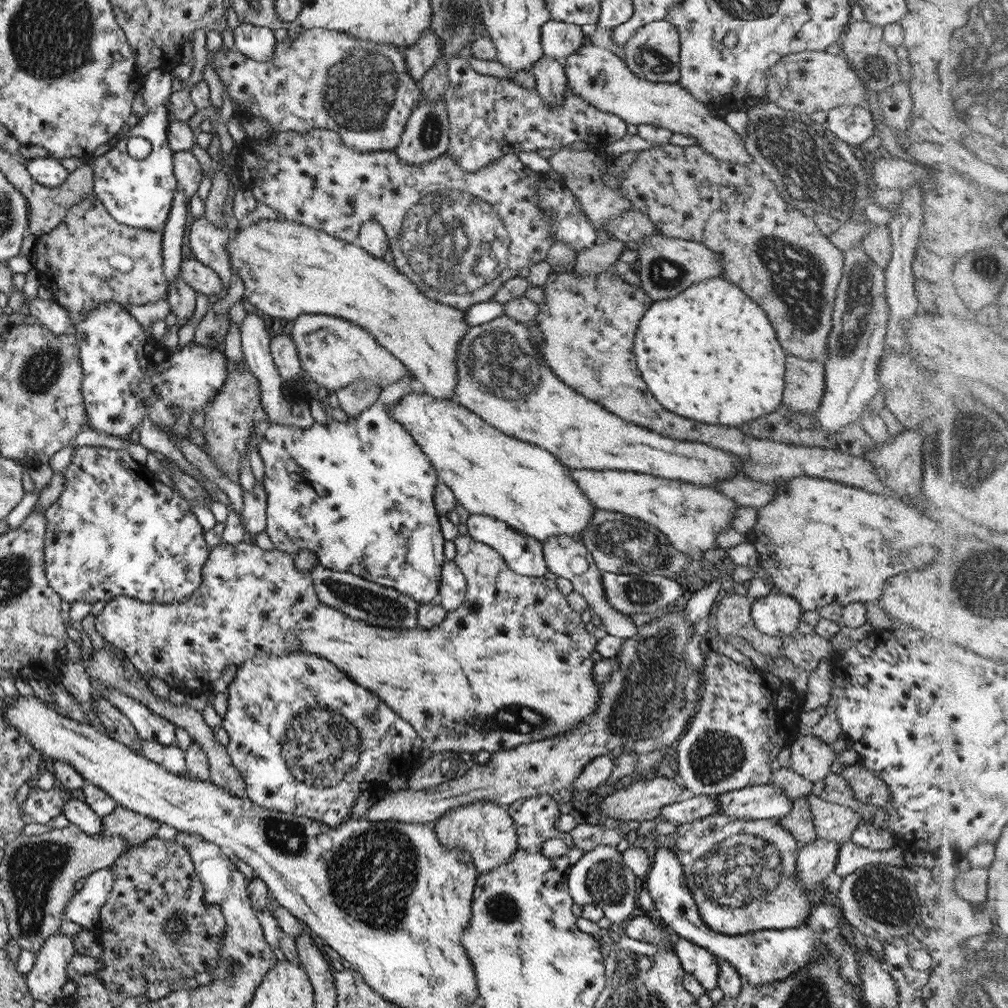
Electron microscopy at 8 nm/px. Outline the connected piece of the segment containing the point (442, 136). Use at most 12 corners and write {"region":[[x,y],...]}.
{"region":[[421,97],[394,153],[421,164],[448,149],[443,99]]}

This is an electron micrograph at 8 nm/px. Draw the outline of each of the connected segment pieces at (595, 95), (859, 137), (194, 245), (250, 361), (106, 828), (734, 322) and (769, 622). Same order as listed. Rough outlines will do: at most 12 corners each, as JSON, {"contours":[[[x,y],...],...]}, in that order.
{"contours":[[[592,43],[562,60],[566,88],[626,125],[688,136],[752,167],[737,134],[676,83],[651,83]],[[863,106],[835,107],[824,126],[841,142],[861,144],[874,122]],[[201,215],[187,238],[193,258],[222,280],[233,274],[228,232]],[[259,315],[240,327],[244,364],[270,424],[309,428],[307,404],[289,408]],[[117,805],[101,817],[100,836],[132,846],[155,836],[159,823]],[[706,278],[633,337],[669,412],[737,426],[782,402],[765,312]],[[778,592],[752,600],[754,627],[776,639],[793,633],[802,613]]]}

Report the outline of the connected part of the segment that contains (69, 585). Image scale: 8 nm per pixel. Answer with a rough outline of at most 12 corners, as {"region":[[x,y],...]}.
{"region":[[75,447],[44,509],[64,607],[179,604],[209,556],[125,449]]}

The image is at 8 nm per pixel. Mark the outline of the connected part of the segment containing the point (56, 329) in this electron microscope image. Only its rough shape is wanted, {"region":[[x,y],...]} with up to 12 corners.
{"region":[[23,291],[23,304],[39,324],[51,334],[73,331],[69,313],[58,303],[29,300]]}

